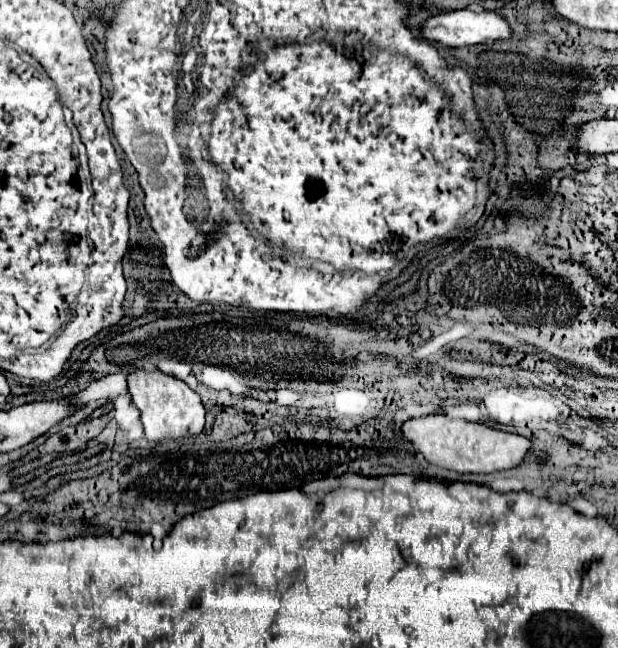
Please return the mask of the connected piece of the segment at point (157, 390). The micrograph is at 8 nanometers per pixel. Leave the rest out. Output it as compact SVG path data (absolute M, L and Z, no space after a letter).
M135 370L127 376L129 392L133 404L141 412L141 422L145 426L145 438L151 442L159 442L165 436L181 438L181 436L195 436L203 430L205 424L205 408L195 390L191 390L183 380L165 374L161 370Z

